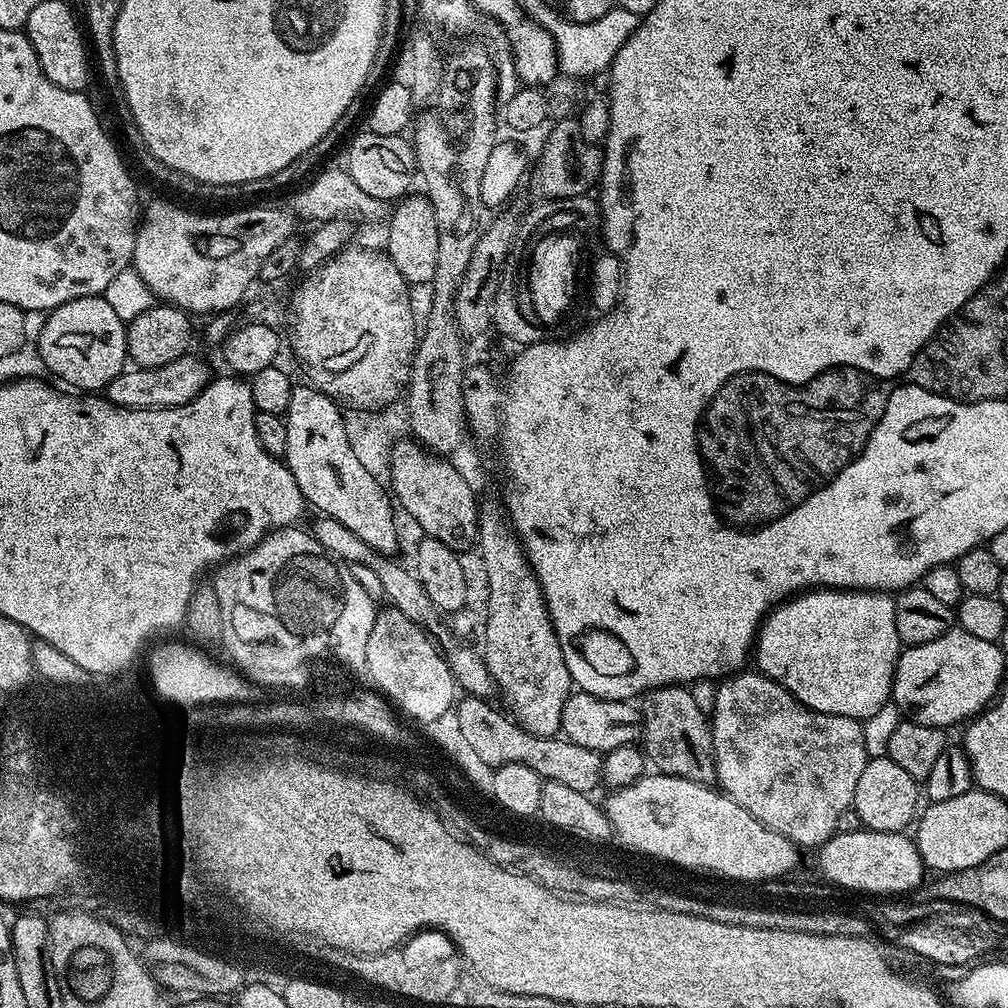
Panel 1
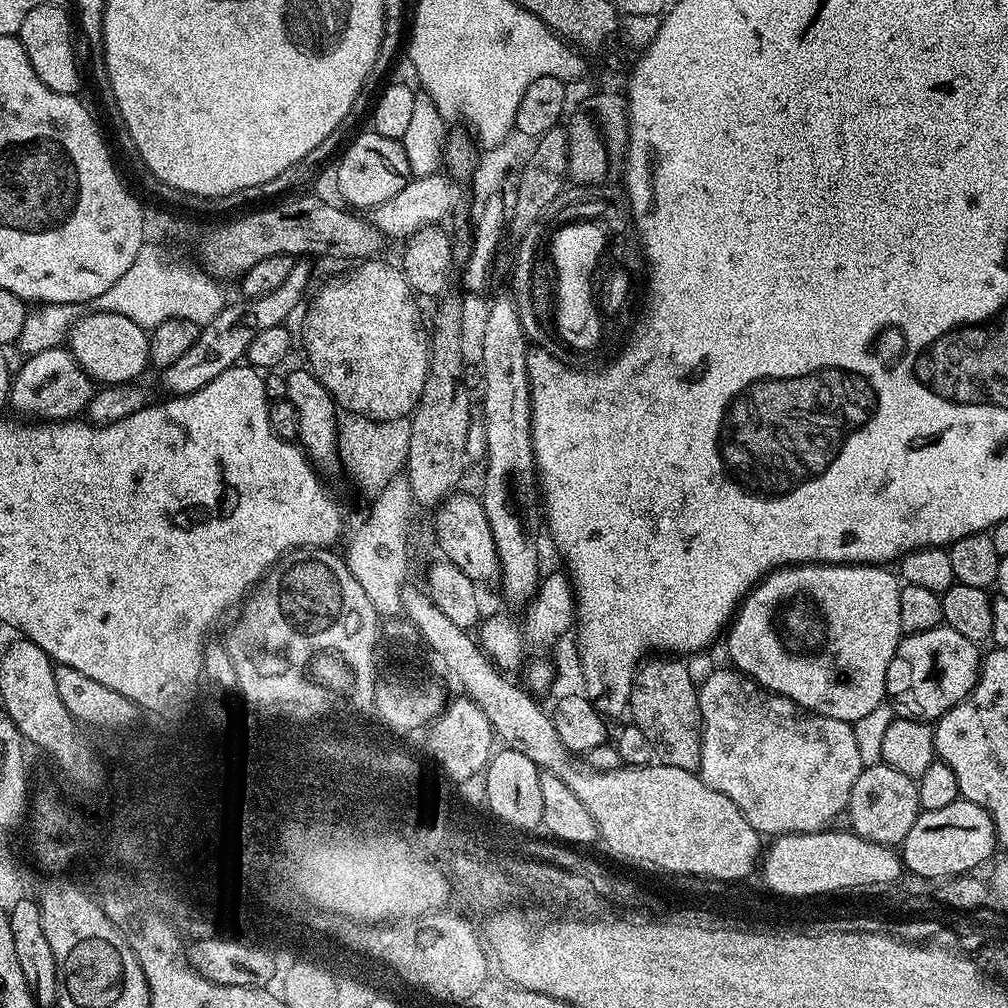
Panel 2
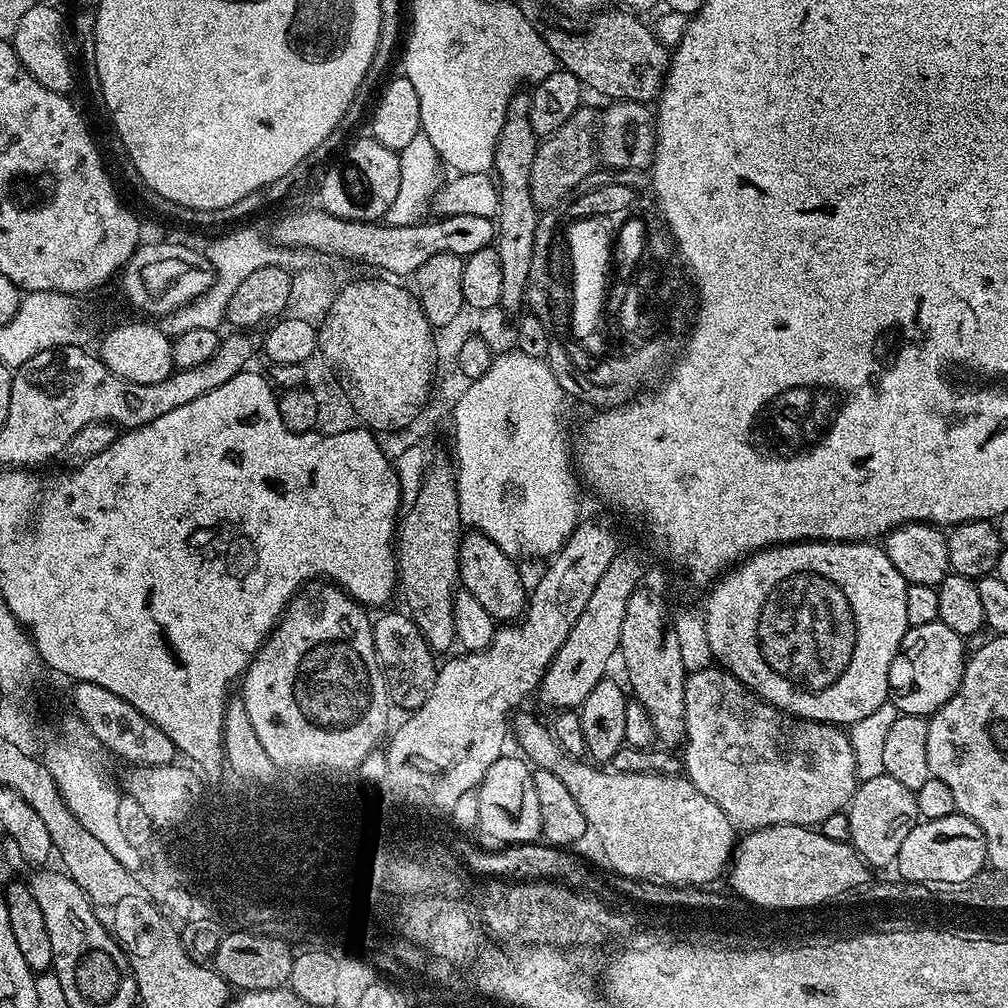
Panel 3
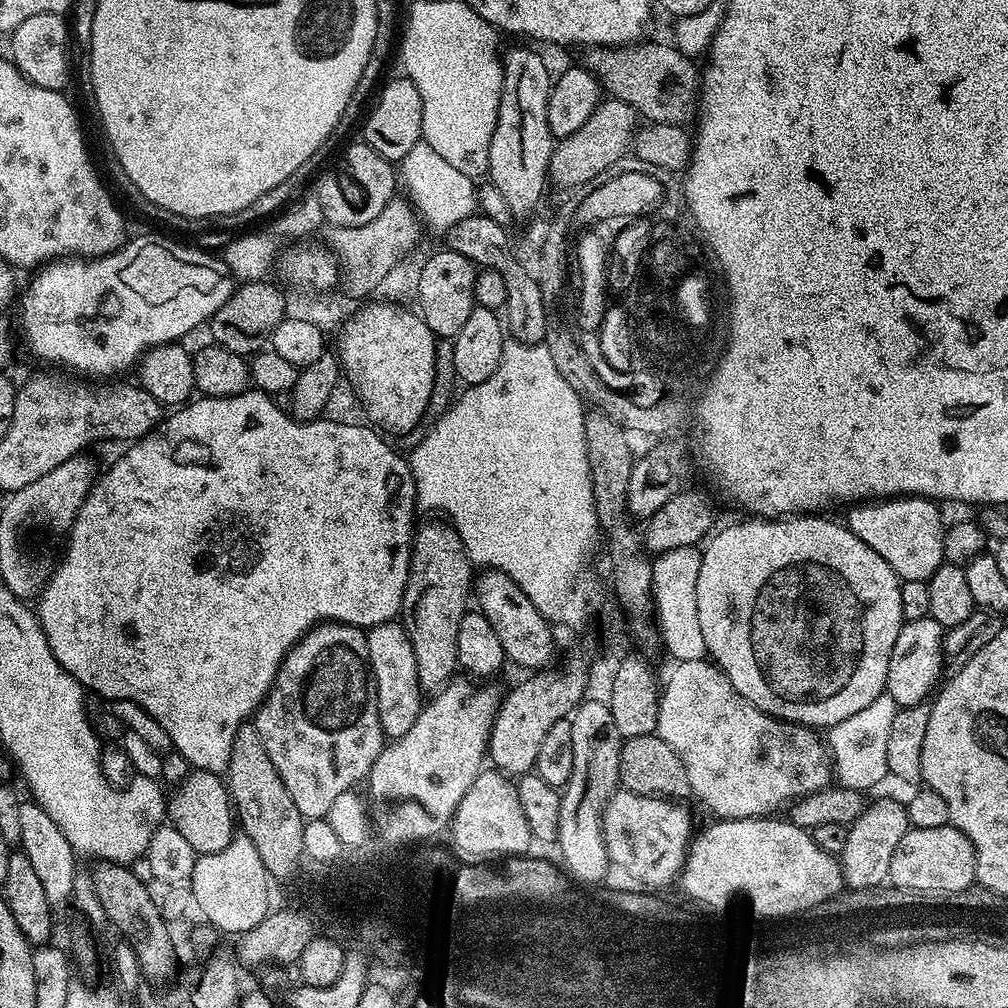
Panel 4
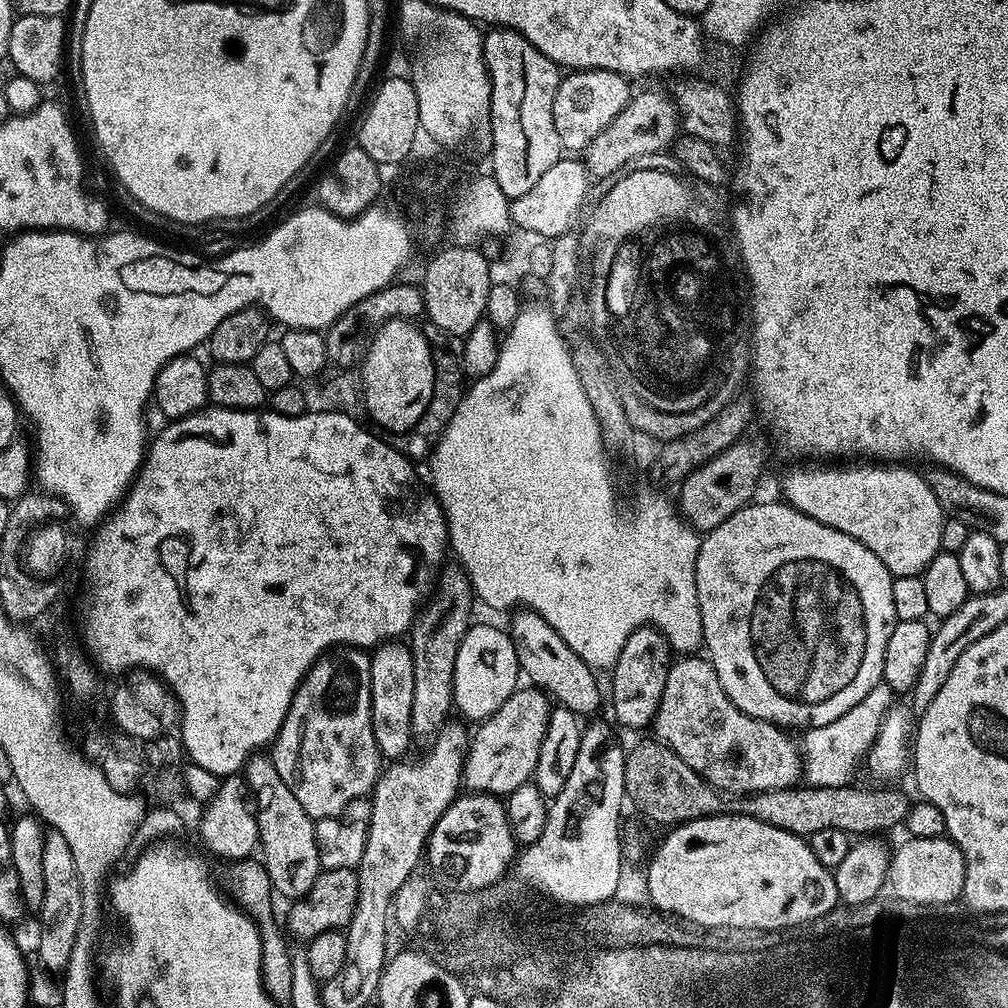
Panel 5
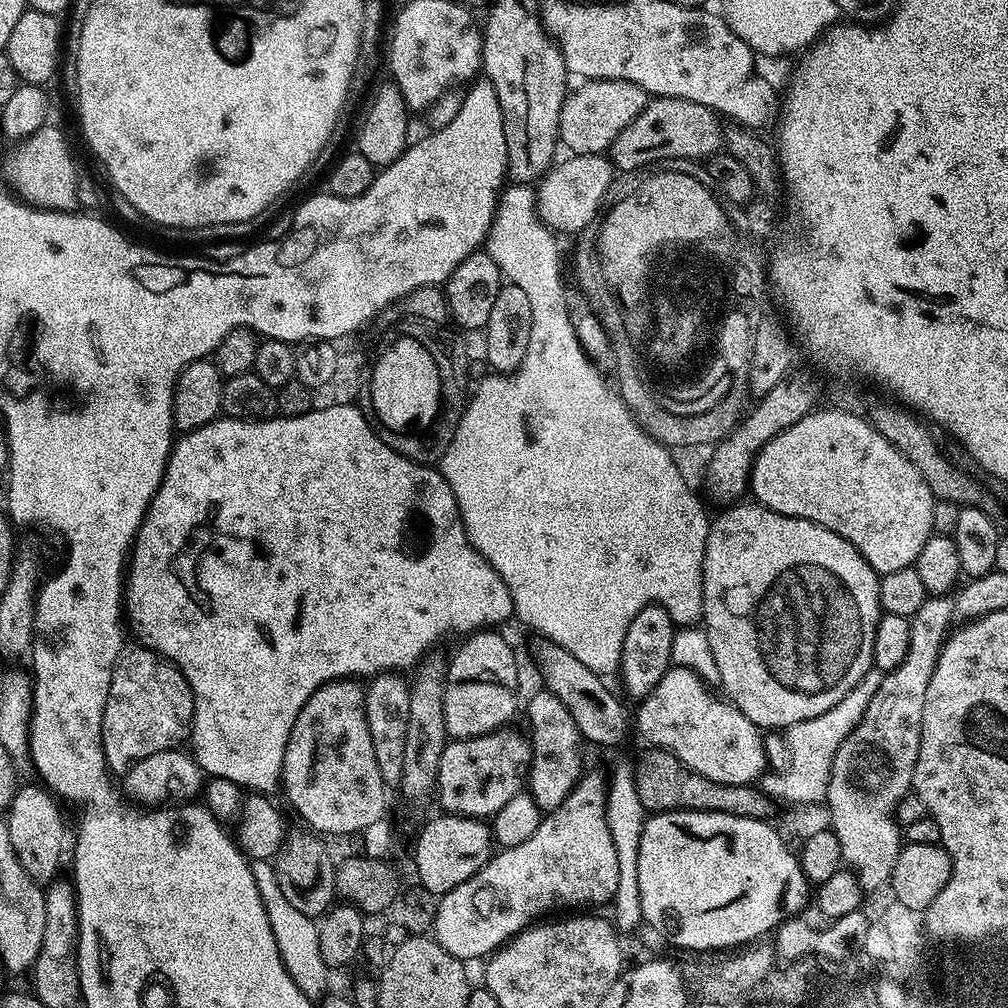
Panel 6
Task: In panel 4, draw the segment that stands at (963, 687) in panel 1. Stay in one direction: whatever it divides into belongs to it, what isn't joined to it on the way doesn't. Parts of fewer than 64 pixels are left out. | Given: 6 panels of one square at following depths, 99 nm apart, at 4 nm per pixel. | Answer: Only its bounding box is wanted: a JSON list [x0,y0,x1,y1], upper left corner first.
[886,618,946,708]

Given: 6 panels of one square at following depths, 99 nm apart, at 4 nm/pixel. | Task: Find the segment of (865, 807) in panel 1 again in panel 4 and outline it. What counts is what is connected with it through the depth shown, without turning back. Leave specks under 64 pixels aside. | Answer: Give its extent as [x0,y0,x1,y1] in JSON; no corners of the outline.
[840,800,908,888]

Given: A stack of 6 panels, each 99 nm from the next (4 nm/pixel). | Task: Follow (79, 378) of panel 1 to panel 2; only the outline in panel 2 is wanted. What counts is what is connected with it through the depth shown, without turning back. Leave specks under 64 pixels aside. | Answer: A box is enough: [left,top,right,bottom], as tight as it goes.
[66,310,150,385]

